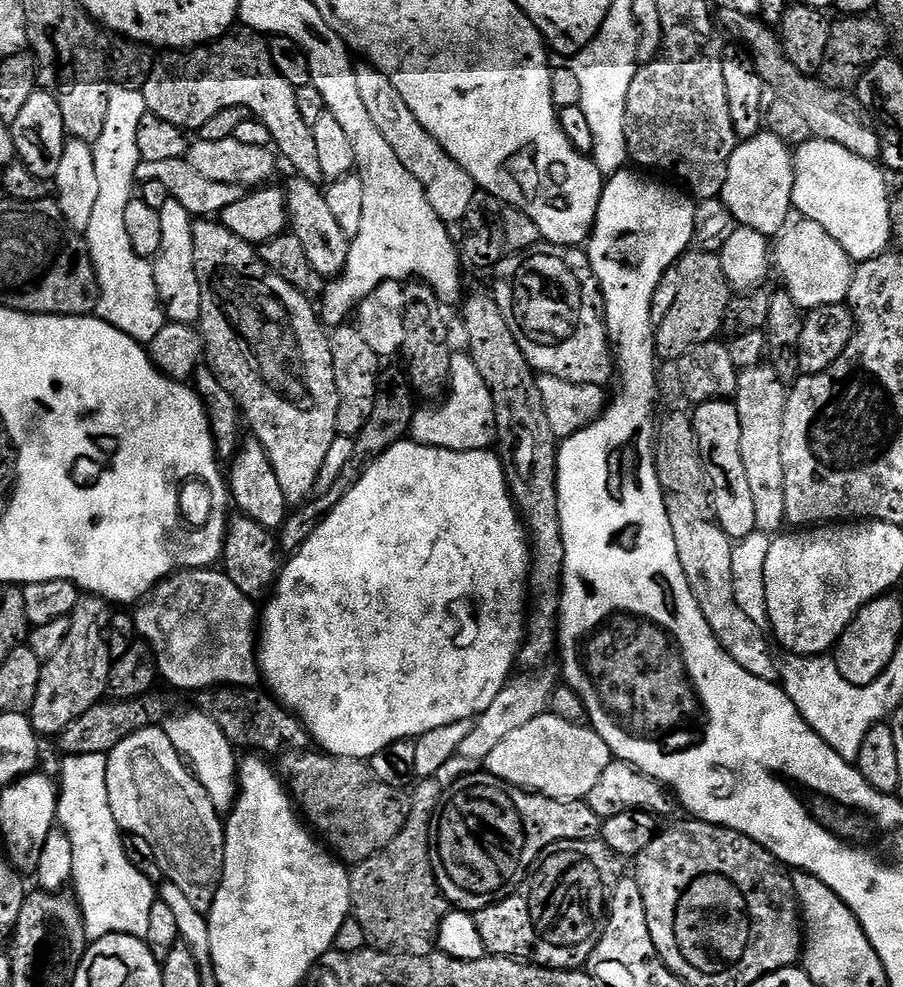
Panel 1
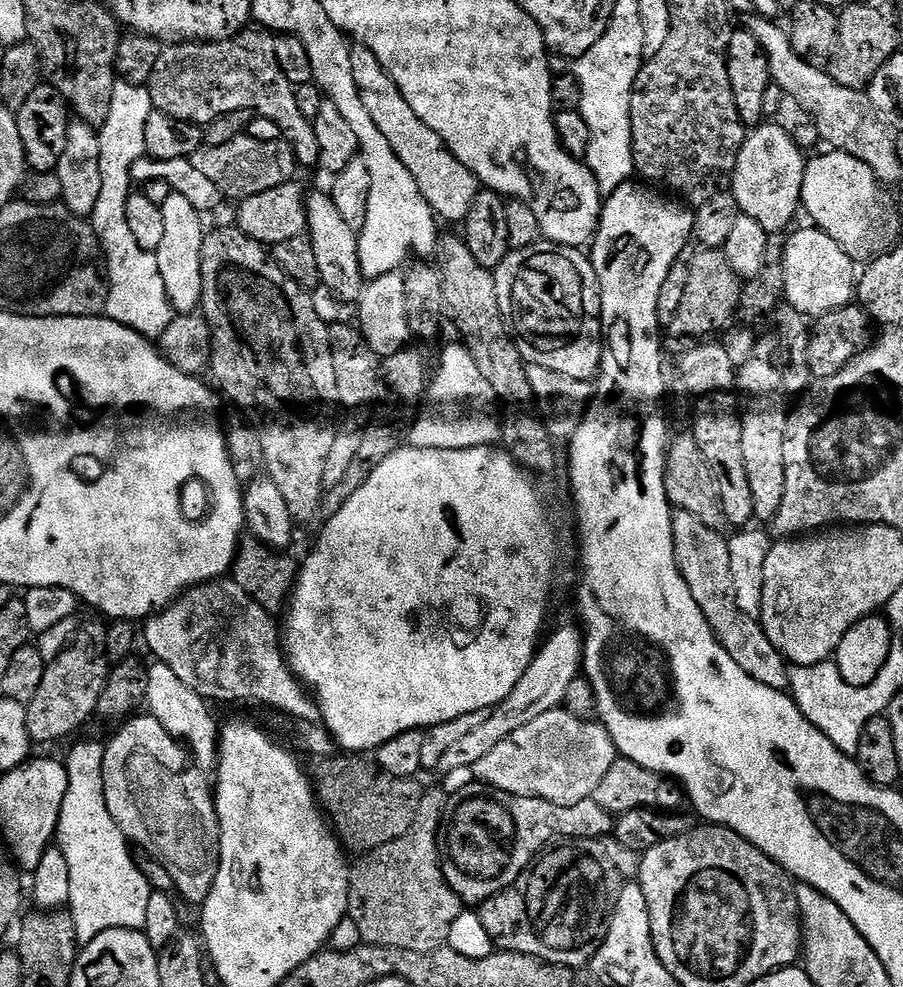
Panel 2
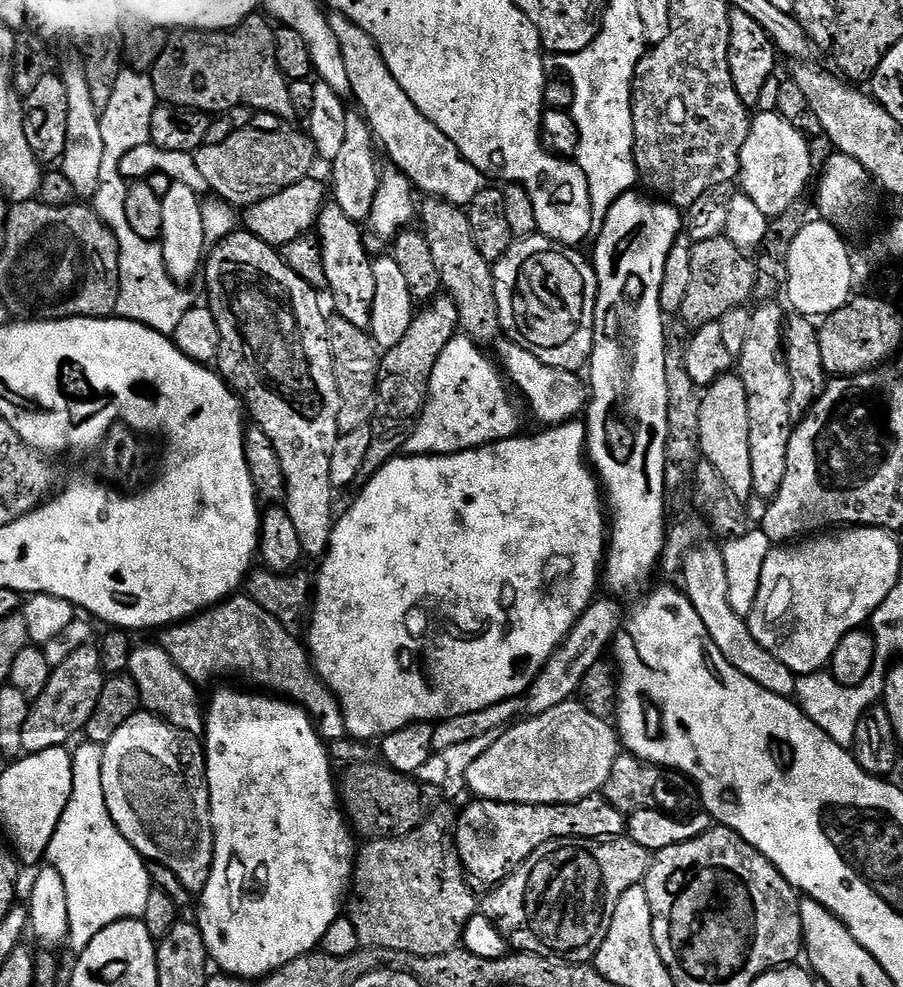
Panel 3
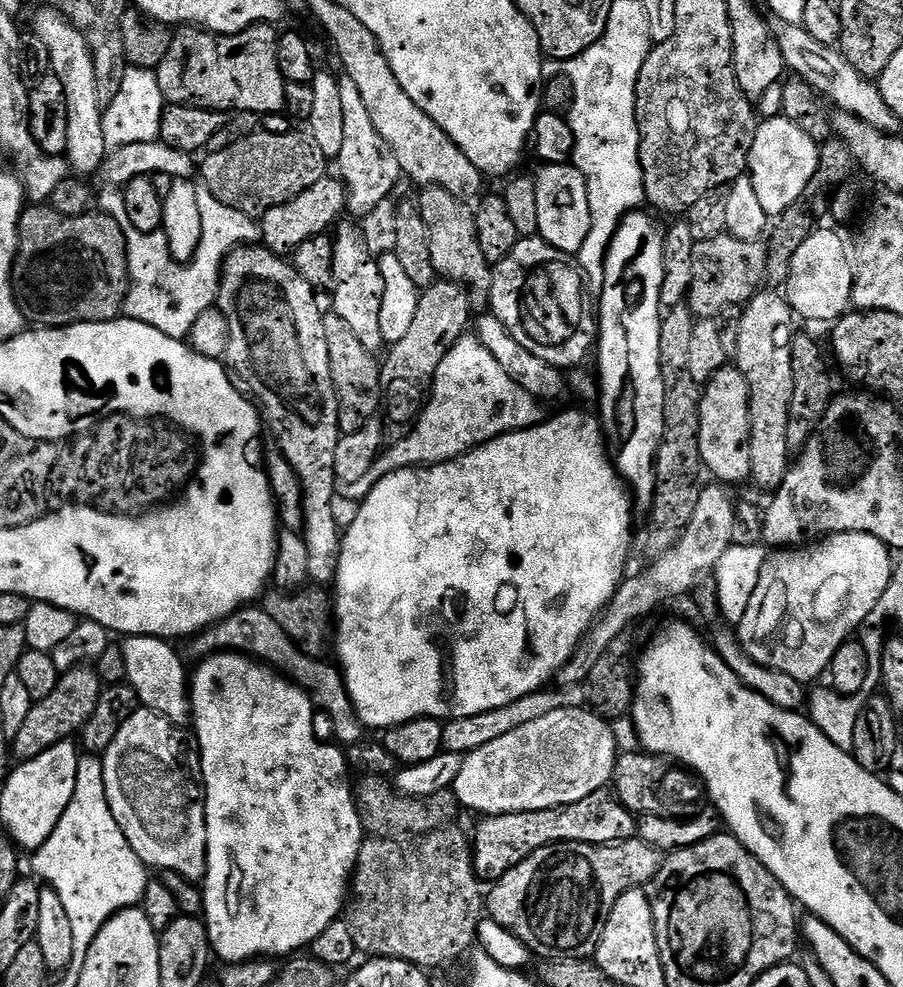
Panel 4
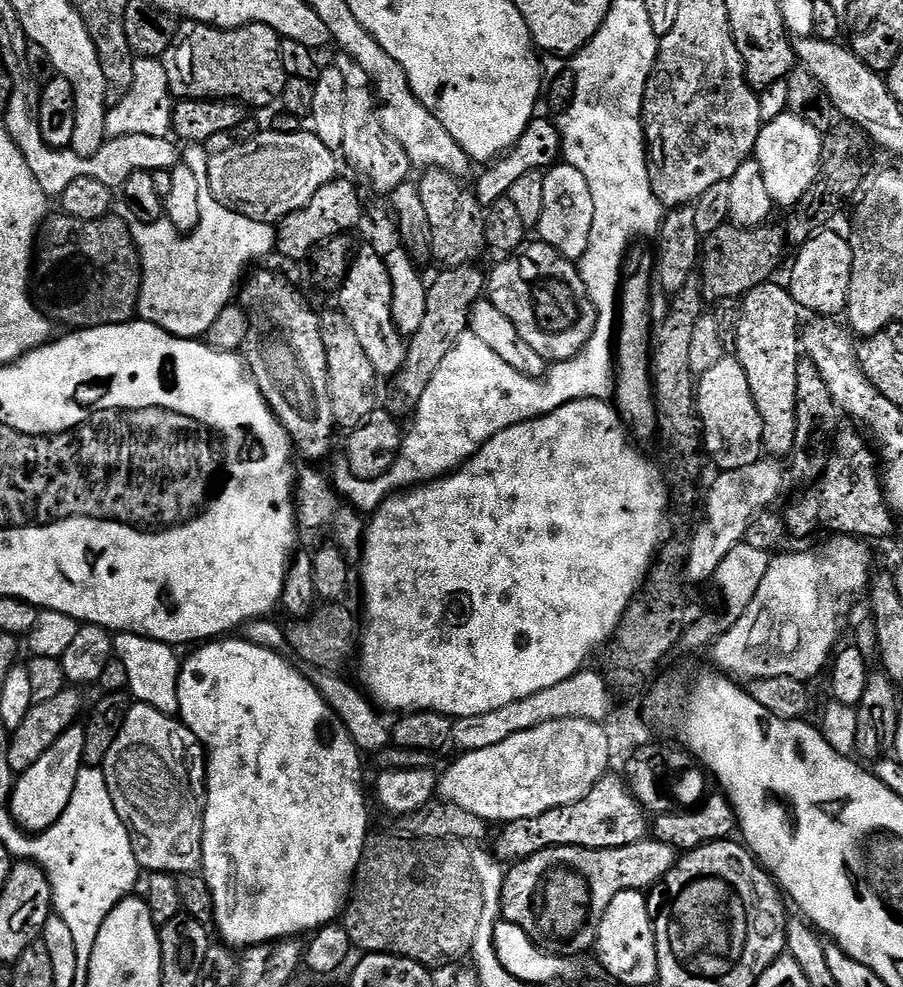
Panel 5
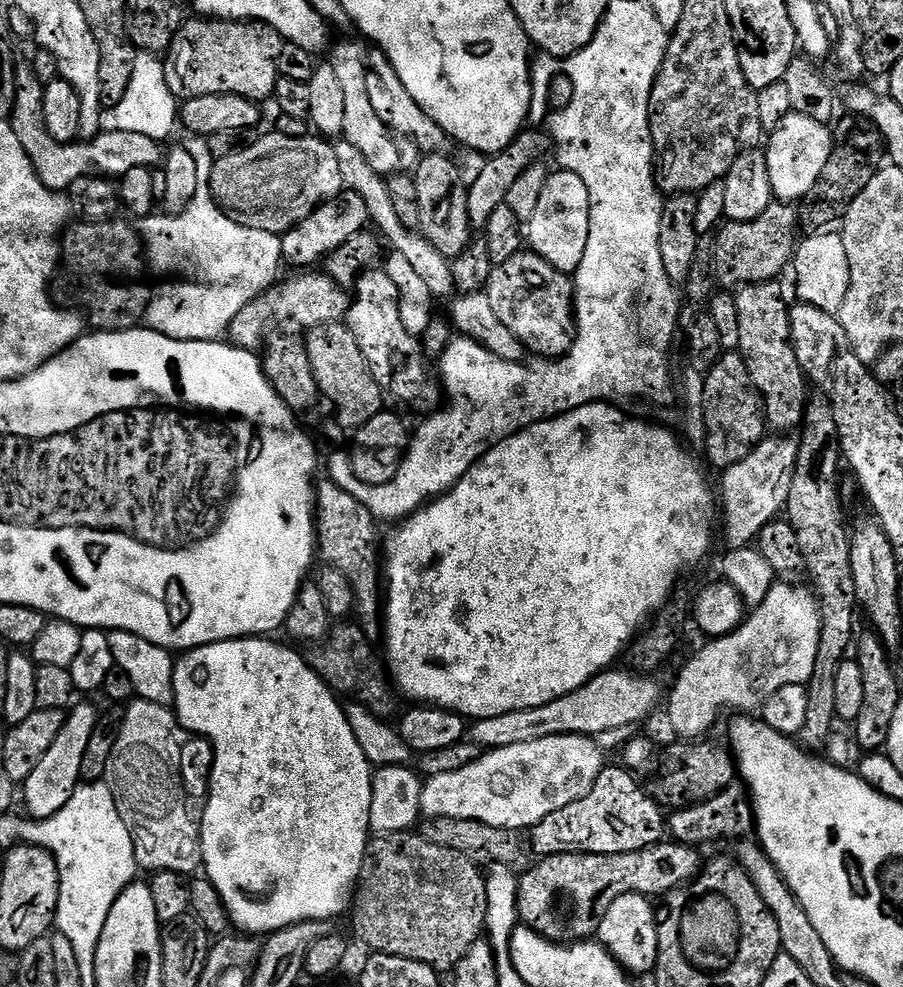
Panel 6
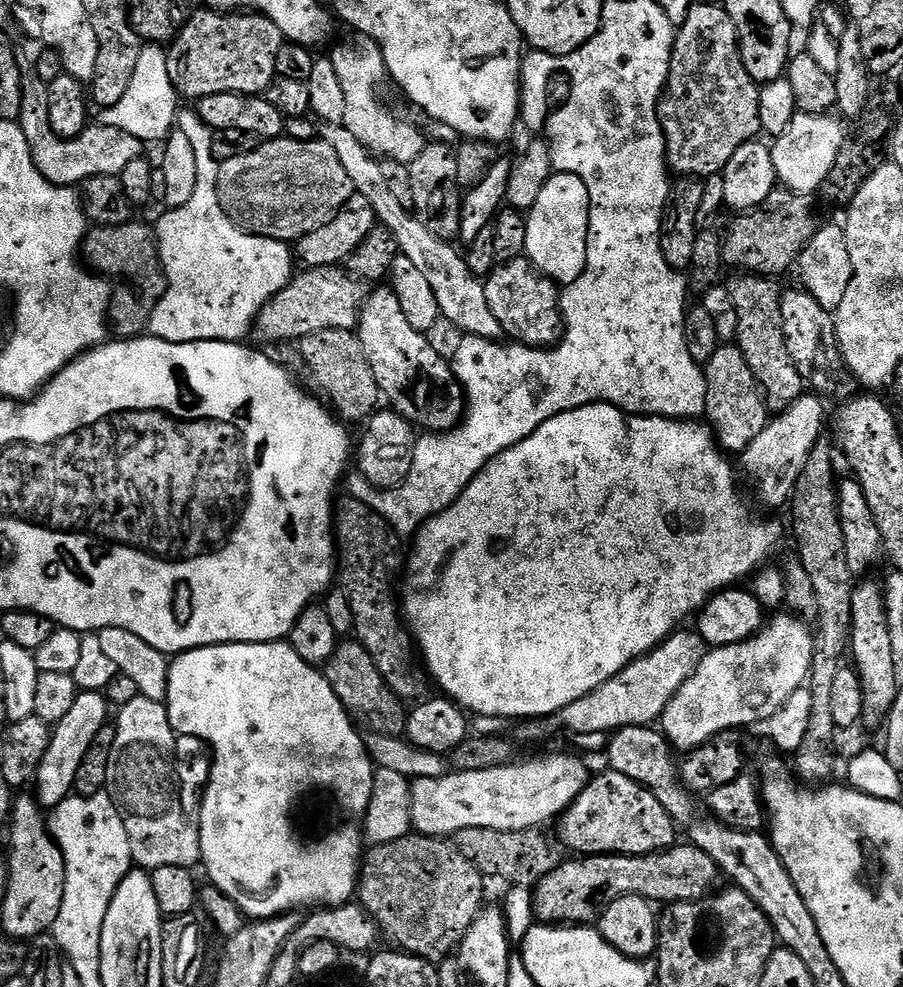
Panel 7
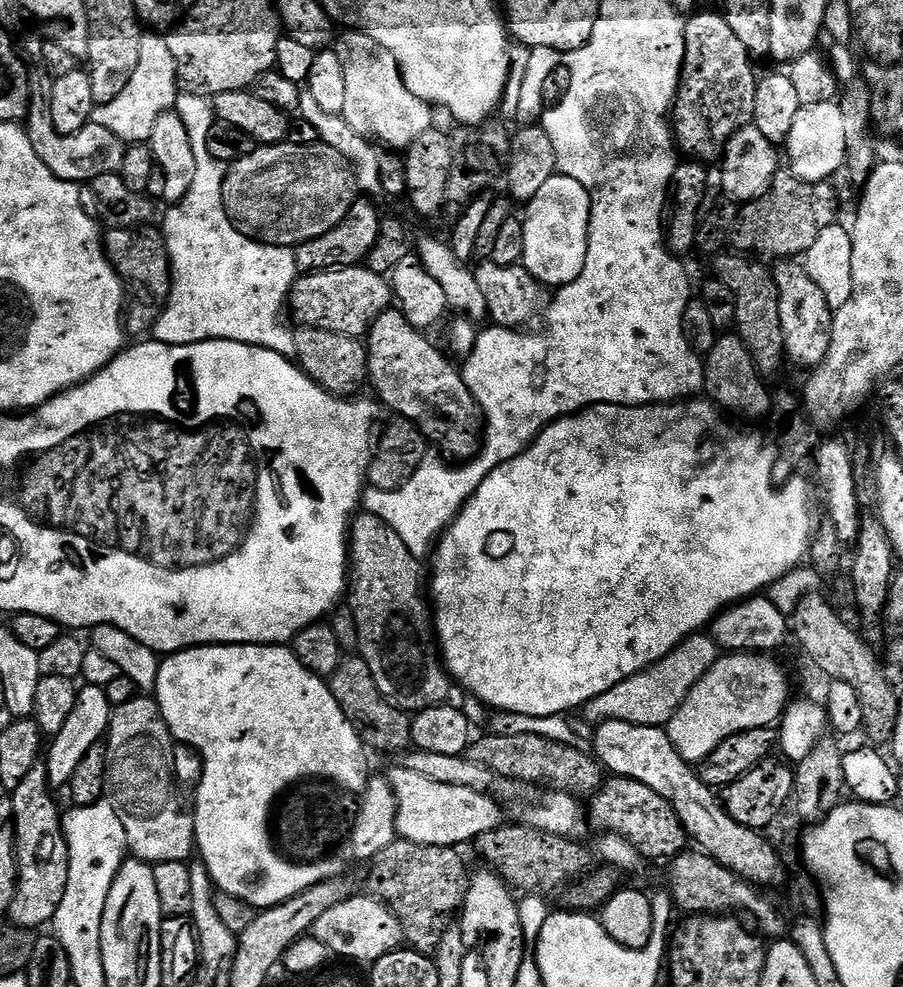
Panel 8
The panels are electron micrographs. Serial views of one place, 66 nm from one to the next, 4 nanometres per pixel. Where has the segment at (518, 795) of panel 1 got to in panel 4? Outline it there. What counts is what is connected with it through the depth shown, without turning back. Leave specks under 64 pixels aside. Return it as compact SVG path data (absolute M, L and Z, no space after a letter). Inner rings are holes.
M608 790L590 794L582 798L582 802L574 802L566 808L484 816L481 821L471 846L472 866L477 877L484 882L499 880L502 874L547 844L620 844L633 839L638 832L637 817Z

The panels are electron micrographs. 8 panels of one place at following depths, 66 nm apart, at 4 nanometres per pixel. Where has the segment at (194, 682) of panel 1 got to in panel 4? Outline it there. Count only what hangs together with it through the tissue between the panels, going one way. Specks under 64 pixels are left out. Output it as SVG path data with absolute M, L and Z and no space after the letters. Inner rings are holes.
M245 606L241 608L233 616L228 616L220 623L204 629L191 641L191 644L196 658L207 658L222 652L239 652L267 664L269 668L283 674L311 696L313 705L323 715L324 712L328 715L328 720L332 723L332 732L337 736L335 739L341 745L359 744L365 739L366 729L354 710L348 688L344 685L343 673L339 667L335 663L327 664L327 659L307 656L289 638L286 630L282 630L282 626L278 626L278 622L274 622L274 618L270 618L270 614L264 612L263 607Z

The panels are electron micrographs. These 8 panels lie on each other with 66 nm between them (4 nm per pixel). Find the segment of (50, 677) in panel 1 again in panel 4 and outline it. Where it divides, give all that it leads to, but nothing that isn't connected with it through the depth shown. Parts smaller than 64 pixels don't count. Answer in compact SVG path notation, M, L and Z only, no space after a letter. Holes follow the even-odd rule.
M81 666L63 673L50 698L33 703L30 714L26 714L26 723L22 725L22 730L11 737L11 755L20 762L34 759L56 743L75 737L75 732L77 735L90 718L90 714L94 714L101 691L100 676L95 667Z

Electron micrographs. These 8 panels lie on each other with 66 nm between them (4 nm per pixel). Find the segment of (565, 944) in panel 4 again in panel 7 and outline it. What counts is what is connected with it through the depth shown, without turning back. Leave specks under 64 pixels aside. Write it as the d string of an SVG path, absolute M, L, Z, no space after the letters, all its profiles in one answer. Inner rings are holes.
M677 842L665 852L645 856L585 856L568 859L534 885L534 916L545 925L595 925L600 919L600 913L623 896L643 896L649 902L661 900L664 906L671 906L703 900L717 887L716 864L710 854L691 842Z

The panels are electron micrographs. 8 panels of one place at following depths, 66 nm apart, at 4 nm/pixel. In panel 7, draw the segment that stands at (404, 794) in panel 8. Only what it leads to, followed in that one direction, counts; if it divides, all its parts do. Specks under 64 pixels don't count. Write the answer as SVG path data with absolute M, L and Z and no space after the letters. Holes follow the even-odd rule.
M544 752L529 760L517 759L493 768L455 772L438 778L422 778L412 784L412 827L421 836L455 837L457 832L471 828L490 830L539 829L547 820L555 821L576 801L588 784L590 771L576 756L568 752Z

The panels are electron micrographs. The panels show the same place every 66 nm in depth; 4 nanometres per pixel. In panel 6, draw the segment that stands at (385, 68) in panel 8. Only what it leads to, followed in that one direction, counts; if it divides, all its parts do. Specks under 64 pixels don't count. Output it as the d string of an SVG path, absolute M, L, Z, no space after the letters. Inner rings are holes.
M352 40L338 44L331 49L330 63L346 98L346 126L343 139L353 144L380 177L411 173L422 153L409 140L397 136L392 129L384 125L382 118L378 118L372 105L373 93L370 91L370 69L366 59L366 48Z

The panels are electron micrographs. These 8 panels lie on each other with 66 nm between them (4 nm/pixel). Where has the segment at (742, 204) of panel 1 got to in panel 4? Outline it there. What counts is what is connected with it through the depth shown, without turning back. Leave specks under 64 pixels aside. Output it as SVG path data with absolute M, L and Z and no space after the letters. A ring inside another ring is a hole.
M783 114L769 116L757 127L748 155L747 175L752 177L754 194L758 194L758 203L762 210L766 210L768 217L781 216L786 209L801 200L819 171L820 149L817 141L806 134L806 130L798 130L798 126L794 126L794 122L790 122Z

